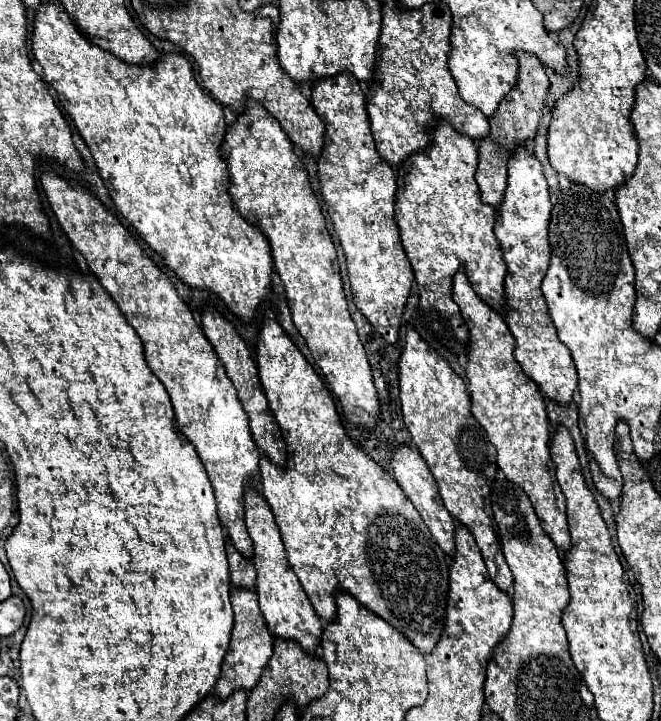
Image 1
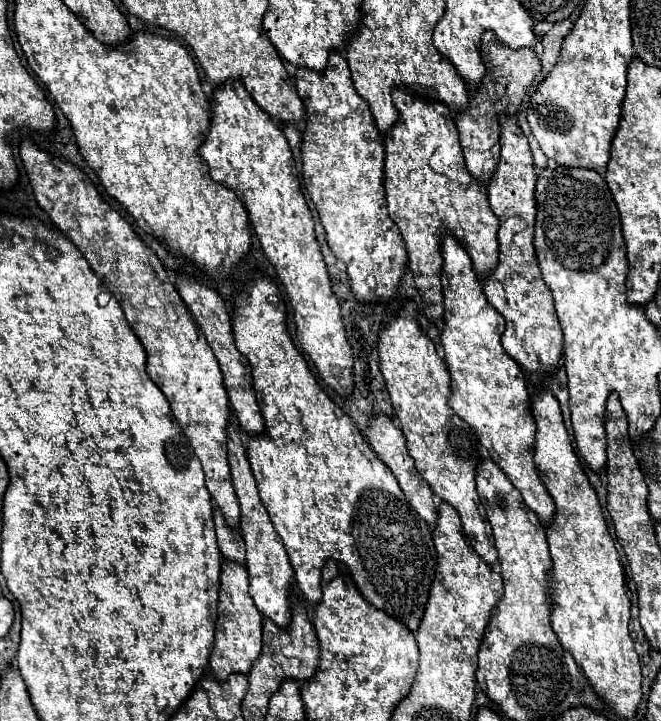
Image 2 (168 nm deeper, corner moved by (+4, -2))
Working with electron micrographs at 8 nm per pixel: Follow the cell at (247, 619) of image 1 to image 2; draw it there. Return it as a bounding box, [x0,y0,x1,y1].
[210,561,262,683]

